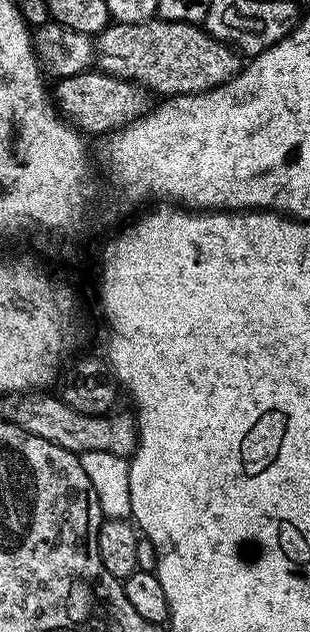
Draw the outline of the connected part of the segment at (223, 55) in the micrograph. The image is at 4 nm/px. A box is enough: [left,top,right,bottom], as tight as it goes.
[95,18,243,97]

